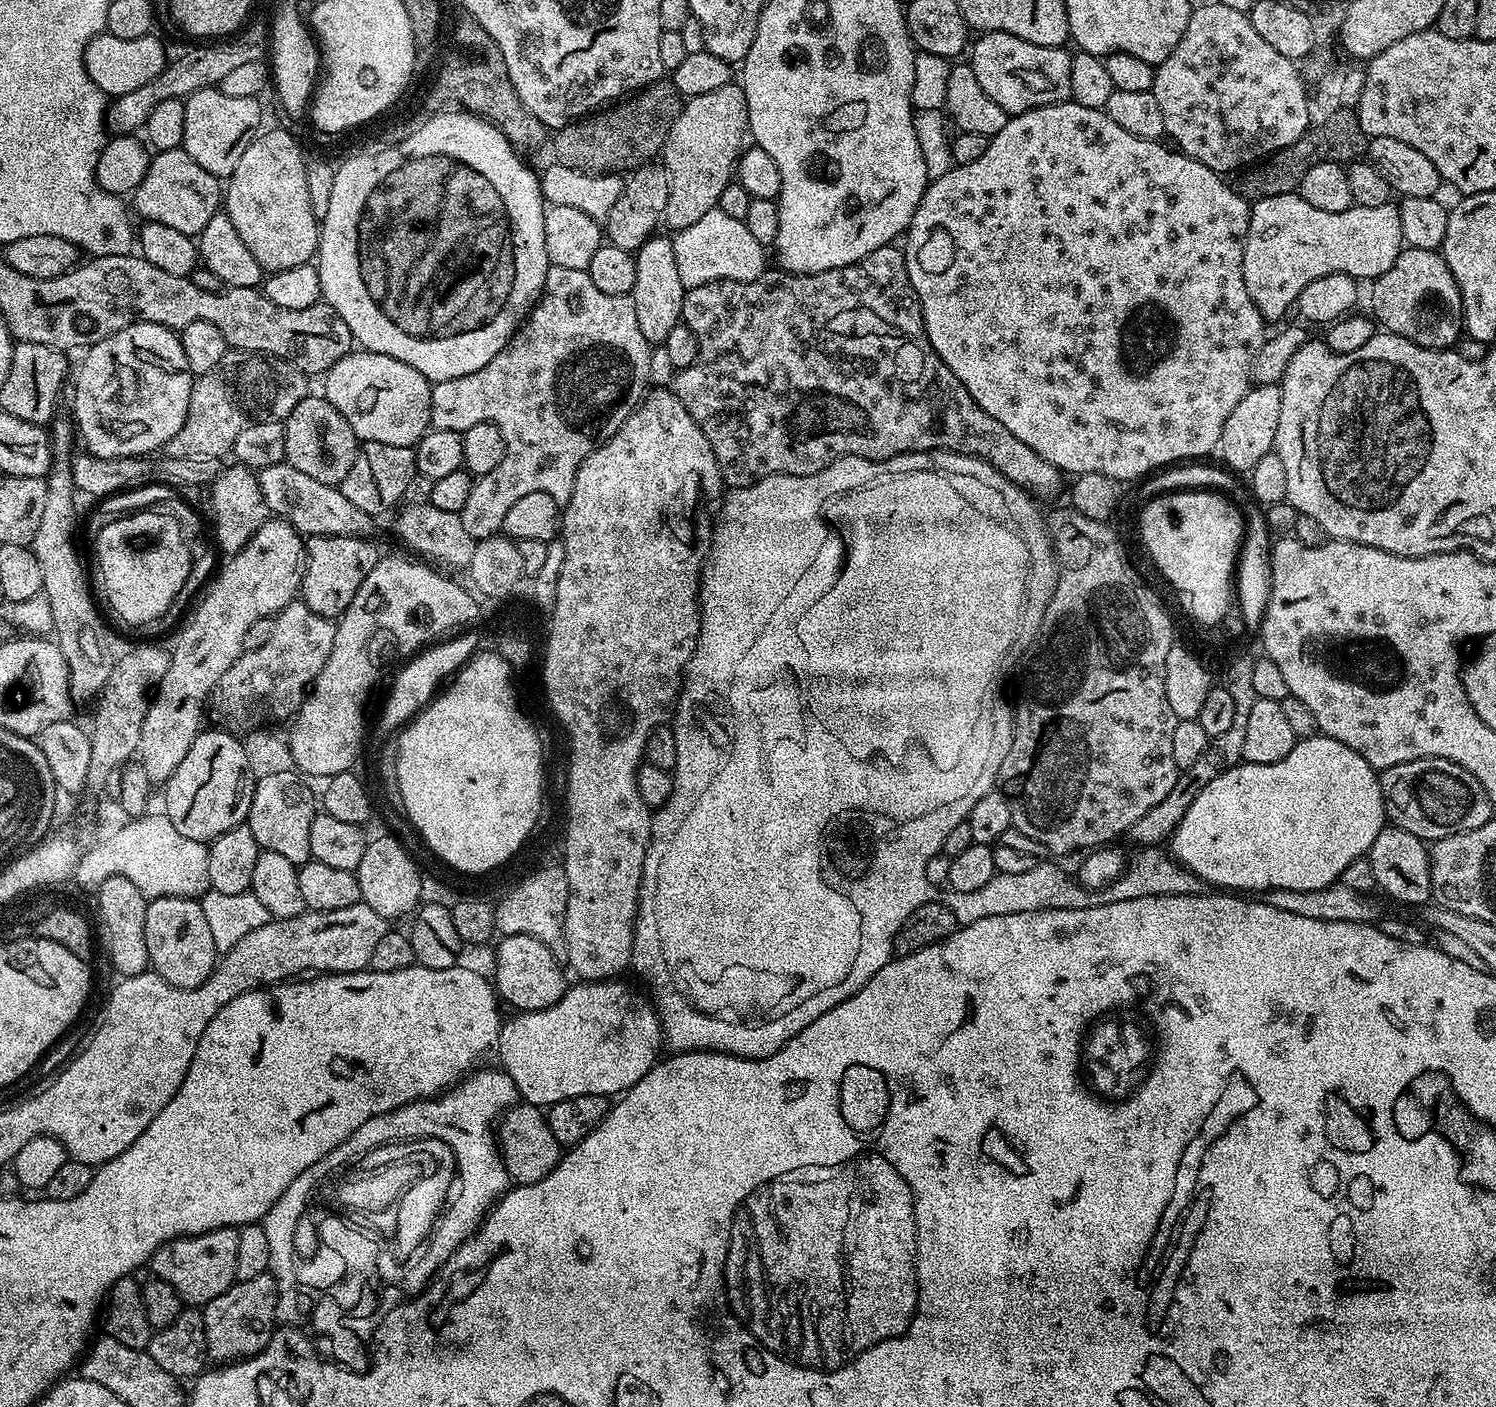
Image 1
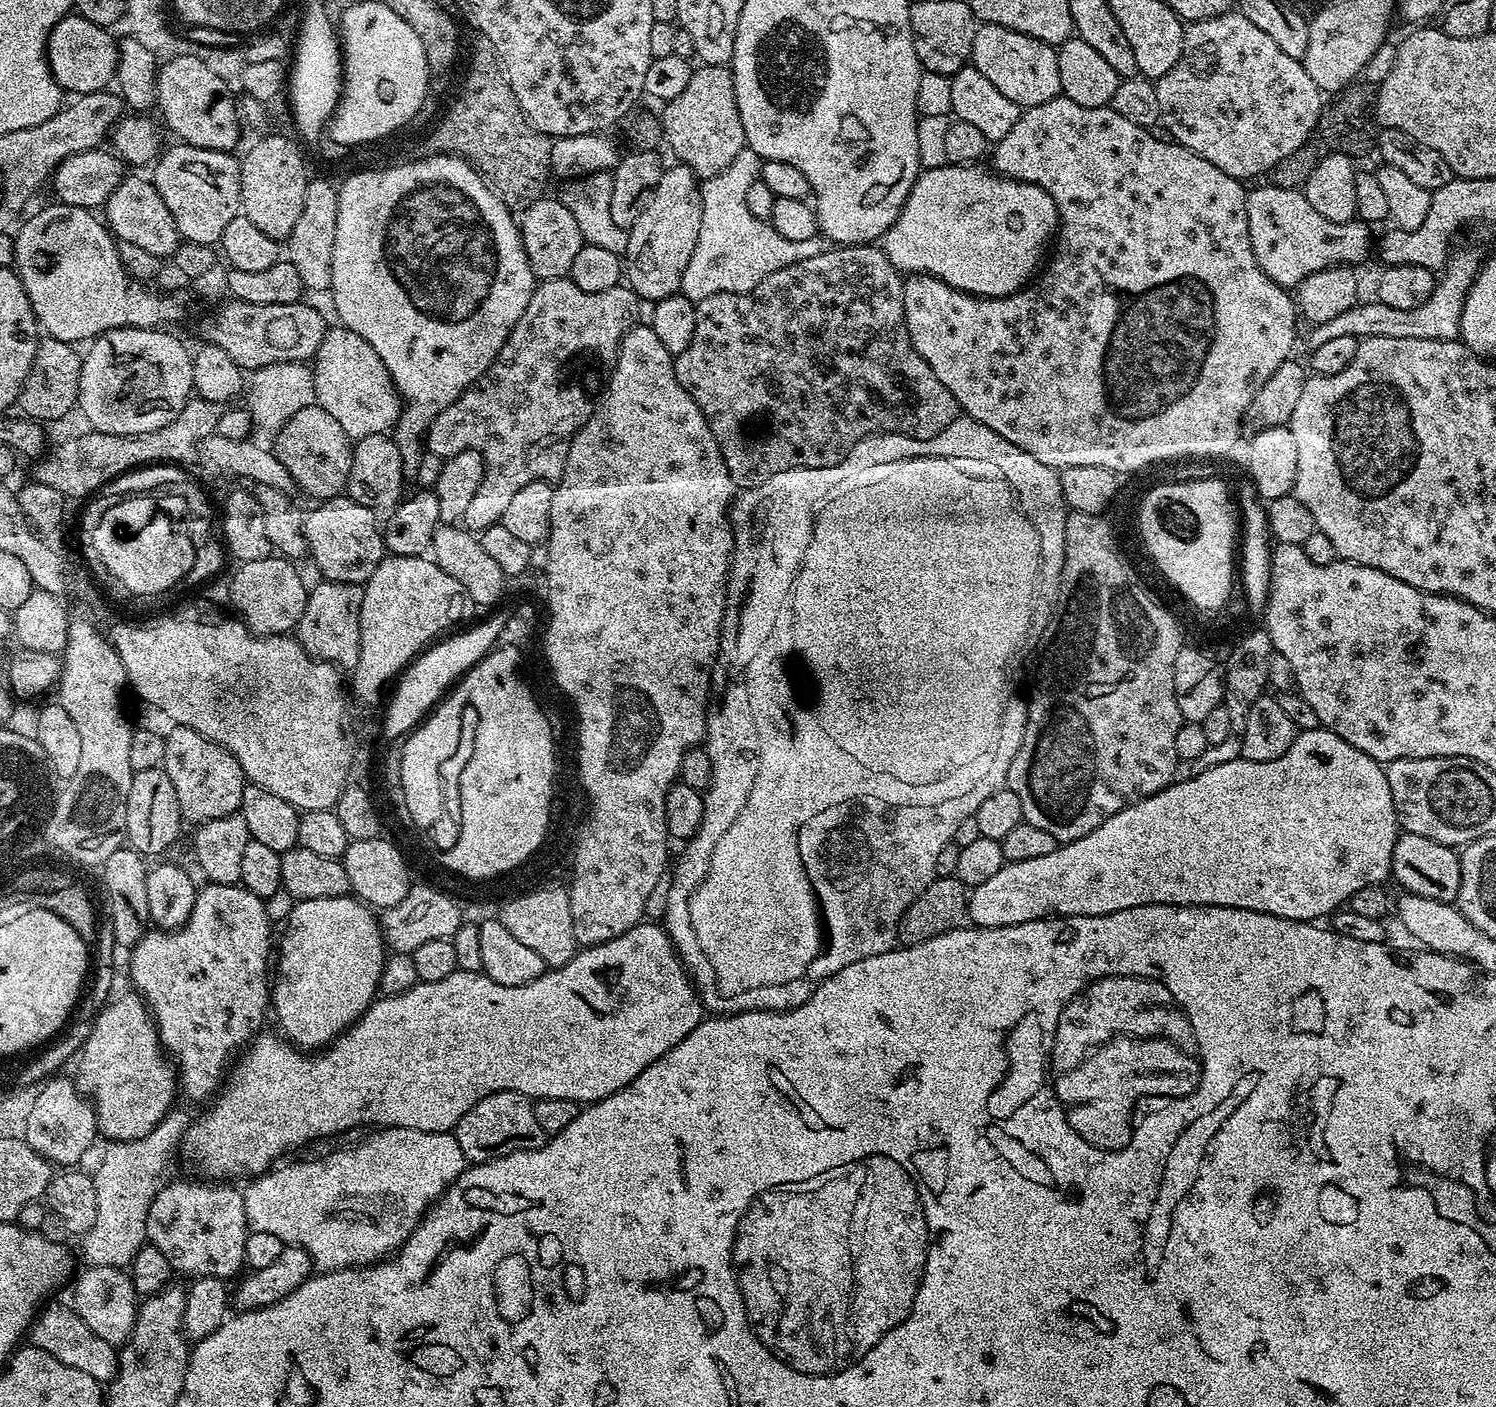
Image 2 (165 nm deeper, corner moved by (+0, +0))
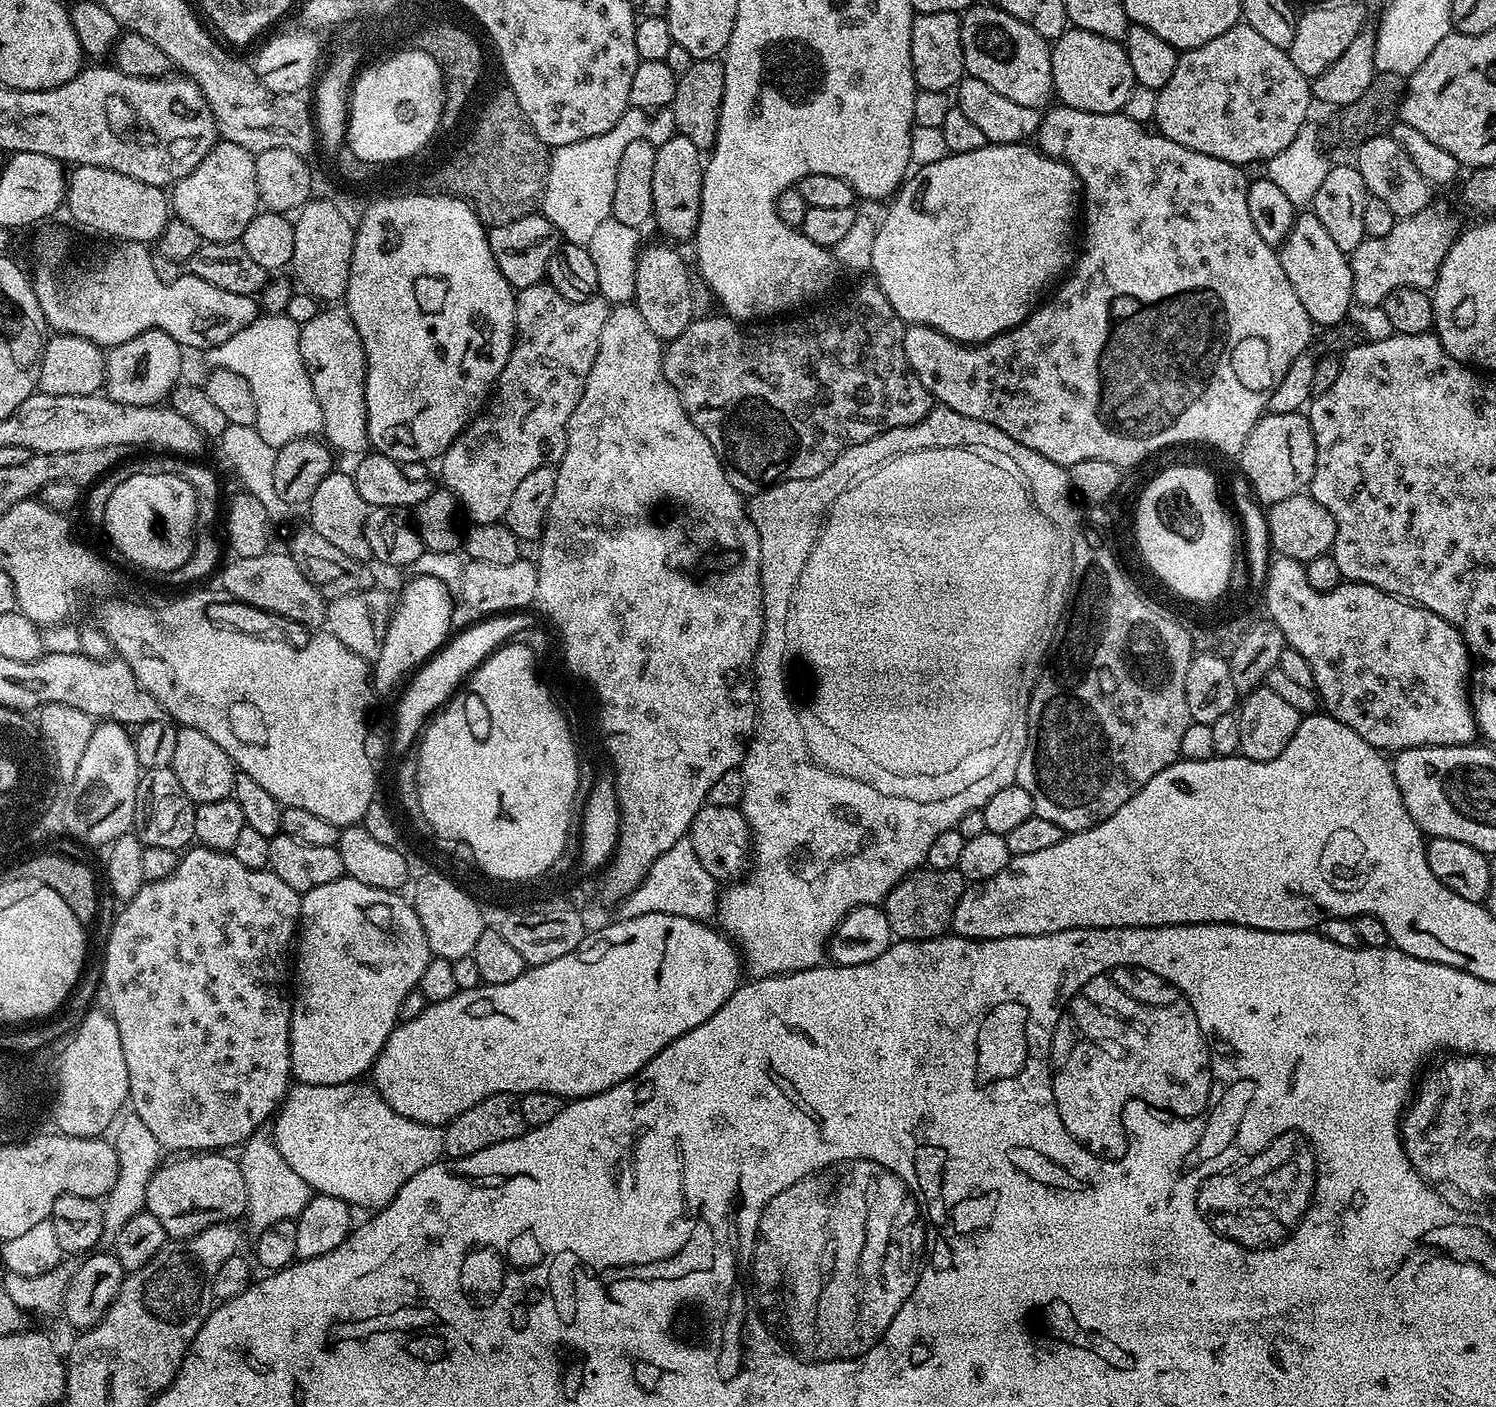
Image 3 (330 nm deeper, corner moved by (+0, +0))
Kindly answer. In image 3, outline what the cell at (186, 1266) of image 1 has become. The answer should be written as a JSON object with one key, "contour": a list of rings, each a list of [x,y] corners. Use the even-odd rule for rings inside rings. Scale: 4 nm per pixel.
{"contour":[[[211,1150],[199,1154],[184,1154],[172,1161],[161,1163],[146,1186],[146,1202],[144,1207],[158,1222],[162,1222],[162,1230],[170,1238],[186,1240],[215,1224],[236,1222],[248,1211],[248,1195],[246,1194],[246,1178],[242,1178],[242,1170],[235,1159],[228,1154]]]}

